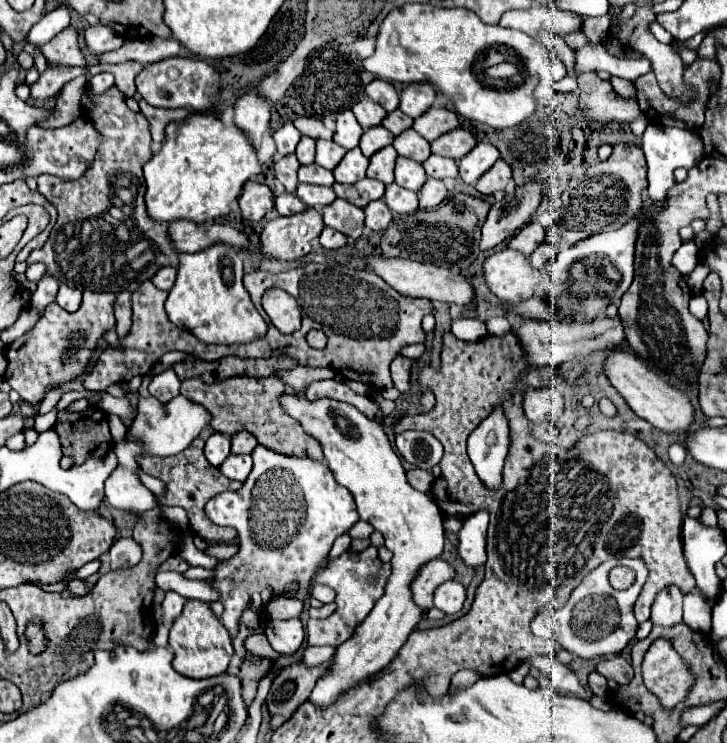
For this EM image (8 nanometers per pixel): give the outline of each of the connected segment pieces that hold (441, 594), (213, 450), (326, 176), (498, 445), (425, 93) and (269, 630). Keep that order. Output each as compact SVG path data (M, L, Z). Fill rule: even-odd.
M446 582L434 592L434 606L444 614L456 614L462 610L466 600L466 586L462 582Z
M214 432L204 446L204 454L212 466L220 466L230 456L230 436Z
M310 164L310 166L300 166L298 170L298 180L304 184L322 184L322 186L332 186L334 184L334 176L330 170L318 166L318 164Z
M494 410L468 438L468 456L478 478L488 488L500 488L502 466L508 454L508 420L502 410Z
M410 84L400 94L400 110L410 118L418 118L434 104L434 98L436 90L430 84Z
M290 618L290 620L272 620L266 624L266 638L272 646L282 656L292 656L298 652L302 646L306 632L302 626L300 618Z

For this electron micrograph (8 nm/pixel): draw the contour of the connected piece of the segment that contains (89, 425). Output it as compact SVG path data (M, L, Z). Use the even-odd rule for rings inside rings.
M86 408L80 414L58 412L54 430L60 434L66 456L72 456L76 464L82 464L98 448L98 458L108 452L110 438L106 414L100 408Z

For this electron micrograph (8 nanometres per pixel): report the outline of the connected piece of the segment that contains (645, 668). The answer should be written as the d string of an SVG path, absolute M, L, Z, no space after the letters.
M658 638L648 648L642 662L642 678L646 688L658 696L664 710L672 710L686 700L694 682L688 662L680 658L668 638Z

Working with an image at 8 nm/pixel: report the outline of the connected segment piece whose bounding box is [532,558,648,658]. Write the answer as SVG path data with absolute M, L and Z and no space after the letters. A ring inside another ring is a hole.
M640 558L606 560L596 570L592 570L588 576L584 576L578 590L572 592L570 600L562 608L558 608L558 610L542 608L538 612L538 616L532 620L532 632L536 636L556 640L564 650L568 650L580 658L598 658L598 656L620 654L620 650L636 636L638 622L634 618L632 608L646 582L646 576L648 576L646 564L642 564ZM620 564L630 566L636 572L634 584L626 590L614 590L608 582L608 572ZM578 606L580 606L580 610L578 610Z

